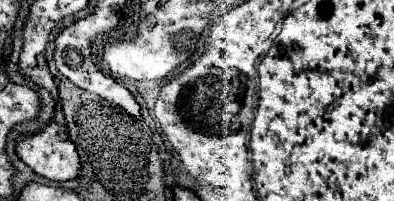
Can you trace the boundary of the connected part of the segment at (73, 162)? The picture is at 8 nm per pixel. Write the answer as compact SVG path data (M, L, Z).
M55 93L55 101L57 101L57 109L55 109L55 117L51 121L51 125L45 127L45 131L31 135L31 137L23 137L17 141L17 155L21 157L21 161L25 161L37 175L49 179L49 181L71 181L77 179L81 173L81 159L79 153L73 145L73 141L69 139L69 131L67 131L67 121L63 117L63 107L61 107L61 99L59 93Z

